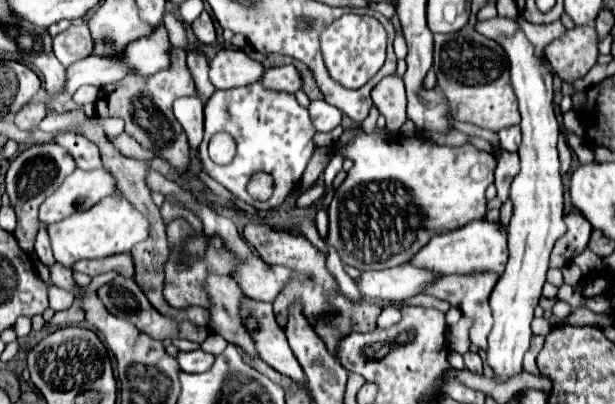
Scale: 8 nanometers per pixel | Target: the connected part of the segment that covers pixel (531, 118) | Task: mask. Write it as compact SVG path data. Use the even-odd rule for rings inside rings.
M518 30L512 38L500 38L502 48L510 60L510 78L512 88L520 102L522 114L522 144L520 144L520 172L512 180L510 200L514 204L514 214L508 226L508 264L504 274L498 278L492 296L490 308L494 316L494 326L488 336L488 364L496 372L496 380L504 382L518 372L522 372L522 358L530 348L530 322L534 318L534 308L542 296L542 286L546 282L548 258L554 248L554 242L566 232L562 220L564 214L564 186L558 164L558 136L560 124L554 114L552 102L552 72L548 66L542 66L534 56L534 46Z

